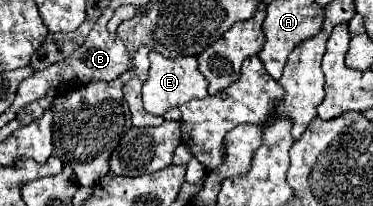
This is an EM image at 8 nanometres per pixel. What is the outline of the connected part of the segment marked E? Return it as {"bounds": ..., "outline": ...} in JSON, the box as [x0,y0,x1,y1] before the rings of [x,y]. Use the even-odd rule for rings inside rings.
{"bounds":[143,52,207,116],"outline":[[[149,52],[151,68],[149,78],[143,84],[143,106],[147,112],[155,116],[163,116],[169,108],[181,106],[193,98],[205,98],[207,96],[207,80],[197,70],[197,58],[195,56],[179,56],[179,58],[165,58],[159,52]]]}

